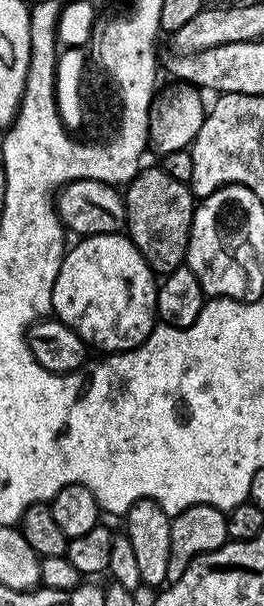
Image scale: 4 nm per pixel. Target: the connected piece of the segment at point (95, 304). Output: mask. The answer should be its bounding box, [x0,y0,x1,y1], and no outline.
[52,232,158,352]

